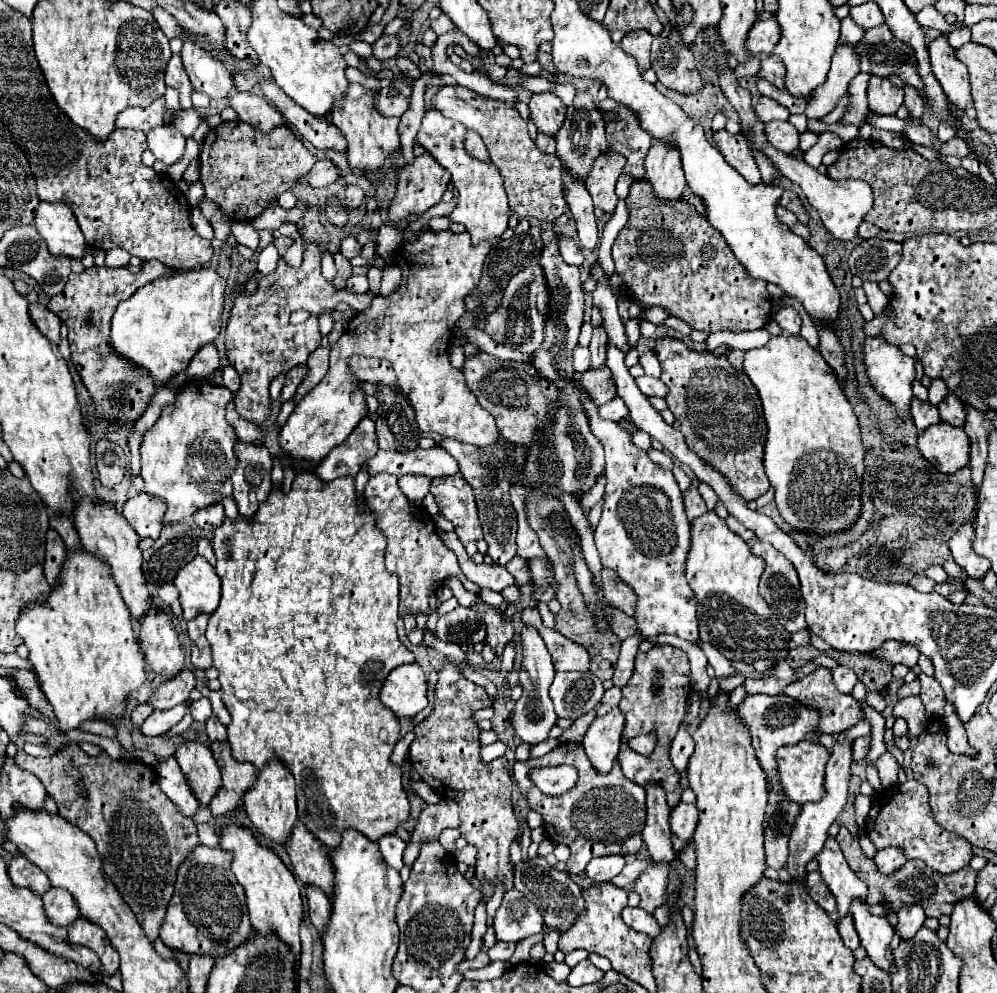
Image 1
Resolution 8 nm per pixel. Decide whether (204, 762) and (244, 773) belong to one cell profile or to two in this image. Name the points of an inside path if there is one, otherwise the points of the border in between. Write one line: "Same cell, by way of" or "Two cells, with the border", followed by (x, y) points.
Two cells, with the border (209, 747), (214, 755), (214, 760), (220, 767), (223, 782), (222, 789), (214, 796), (209, 806)

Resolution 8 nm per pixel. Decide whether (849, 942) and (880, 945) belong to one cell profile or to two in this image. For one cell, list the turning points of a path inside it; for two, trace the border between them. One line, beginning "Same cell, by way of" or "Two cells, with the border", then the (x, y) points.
Two cells, with the border (851, 914), (855, 922), (856, 932), (860, 937), (860, 947)

